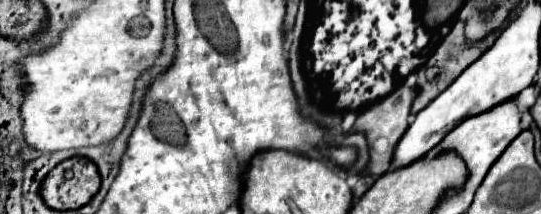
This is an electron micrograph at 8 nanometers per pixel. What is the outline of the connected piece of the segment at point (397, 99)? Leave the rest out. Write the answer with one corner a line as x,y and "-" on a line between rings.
400,84
388,96
384,96
378,102
374,102
374,104
366,106
364,110
360,110
352,132
364,132
366,138
368,138
368,144
370,144
370,164
368,164
368,170
366,170
368,174
380,176
388,170
394,148
400,142
400,138
404,136
404,132
408,130
408,116
410,116
410,108
412,108
414,98
416,98
416,88

